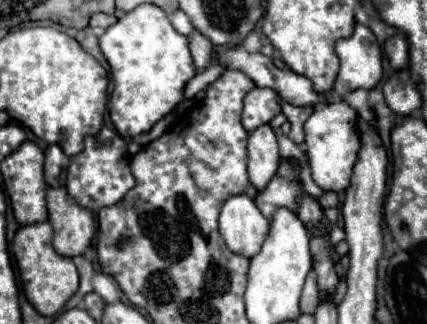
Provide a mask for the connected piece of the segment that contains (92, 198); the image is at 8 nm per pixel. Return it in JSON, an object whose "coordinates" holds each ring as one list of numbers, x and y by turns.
{"coordinates":[[103,127,99,135,85,139,85,149,71,157,71,165,67,169,67,193,81,205,91,211,101,207,111,207,119,203,129,189,135,187,135,179,131,175,127,145,119,133]]}

